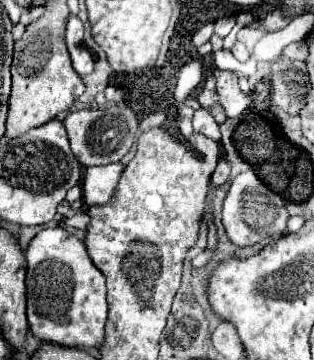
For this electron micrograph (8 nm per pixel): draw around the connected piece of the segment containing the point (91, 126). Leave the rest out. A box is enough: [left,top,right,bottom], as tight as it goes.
[62,106,138,166]

